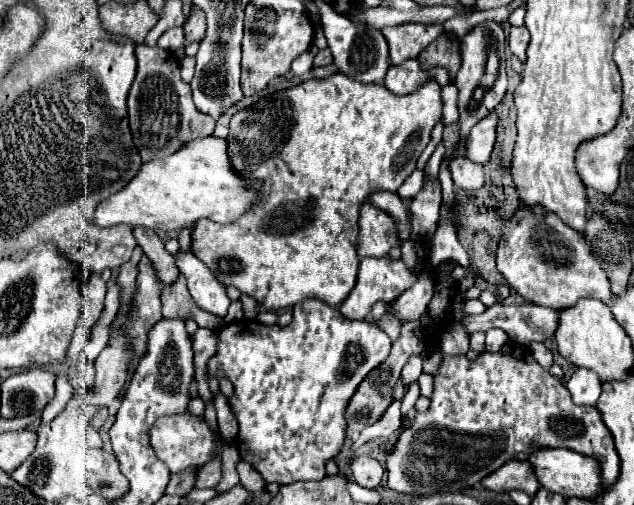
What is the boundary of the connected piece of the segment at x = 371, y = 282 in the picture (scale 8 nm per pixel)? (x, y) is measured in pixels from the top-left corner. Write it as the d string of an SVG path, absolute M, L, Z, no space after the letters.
M364 257L360 263L360 271L358 271L358 279L356 279L356 287L352 289L352 293L348 295L348 299L340 305L340 313L346 319L366 319L370 315L370 309L376 301L394 301L398 299L398 295L402 295L408 287L412 287L412 283L416 281L416 275L412 271L408 271L408 267L404 267L404 261L398 259L390 259L390 257L382 257L382 259L374 259L374 257Z

